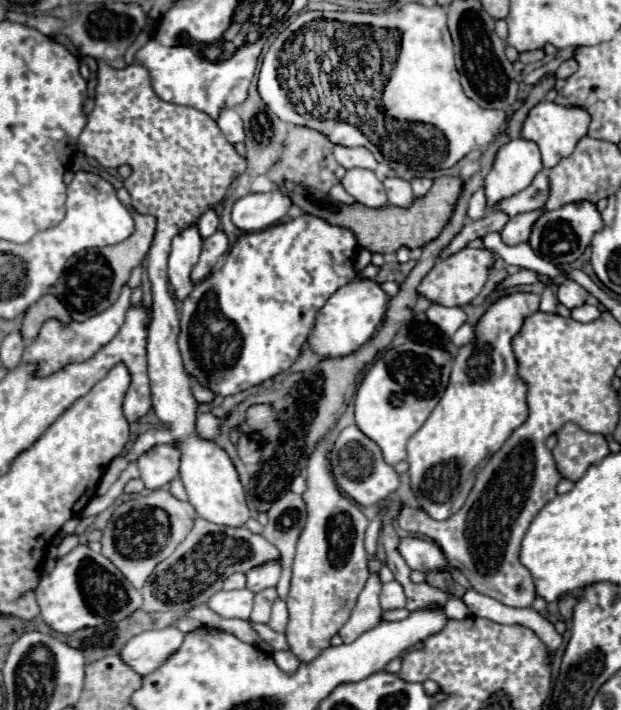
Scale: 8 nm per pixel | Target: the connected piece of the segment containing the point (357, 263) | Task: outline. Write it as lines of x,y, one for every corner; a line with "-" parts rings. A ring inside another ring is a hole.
360,248
353,261
353,266
357,272
362,271
371,263
372,253
365,248

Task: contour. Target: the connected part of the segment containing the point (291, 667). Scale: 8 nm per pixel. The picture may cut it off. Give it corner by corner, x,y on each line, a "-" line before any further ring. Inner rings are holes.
273,652
273,660
285,674
295,674
299,668
299,660
293,656
293,652

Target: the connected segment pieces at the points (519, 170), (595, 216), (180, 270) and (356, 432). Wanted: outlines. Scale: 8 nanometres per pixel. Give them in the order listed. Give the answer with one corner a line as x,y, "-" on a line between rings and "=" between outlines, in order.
517,138
501,146
495,156
495,164
485,180
487,208
497,210
497,204
501,200
525,190
539,170
543,170
543,164
535,142
=
587,200
573,202
567,206
561,206
559,210
545,210
537,218
535,226
531,228
529,246
543,260
547,260
555,266
563,266
563,264
575,262
585,252
585,248
591,244
591,238
599,230
603,230
603,218
601,218
601,212
597,210
597,206
=
197,224
183,228
173,238
173,246
169,254
169,282
173,284
179,300
185,300
193,290
189,272
197,264
201,250
203,250
203,238
199,236
=
347,426
337,434
335,446
331,448
331,470
339,488
345,490
361,506
383,502
399,486
399,478
393,466
383,460
379,446
369,440
357,426

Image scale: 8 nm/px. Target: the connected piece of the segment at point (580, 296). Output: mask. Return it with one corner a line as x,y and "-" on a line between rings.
565,280
559,286
559,292
557,292
559,302
565,304
569,310
577,308
577,306
583,306
585,300
587,300
587,296
589,296
589,292
583,286
579,286
577,282
573,282
573,280

